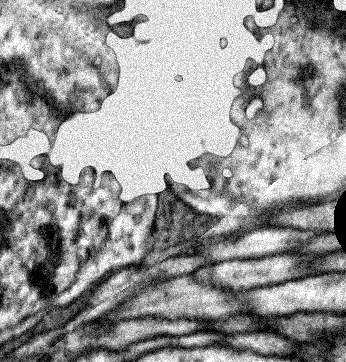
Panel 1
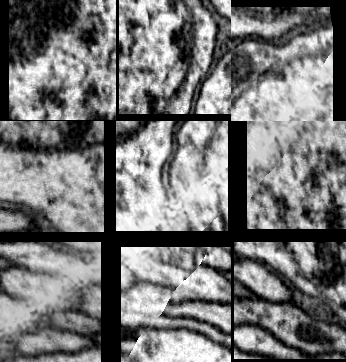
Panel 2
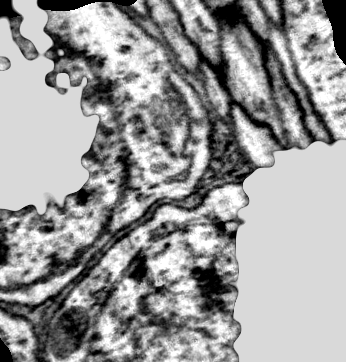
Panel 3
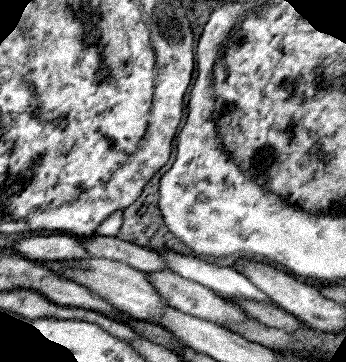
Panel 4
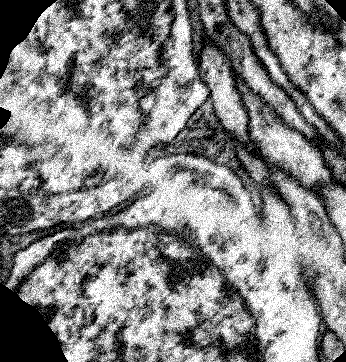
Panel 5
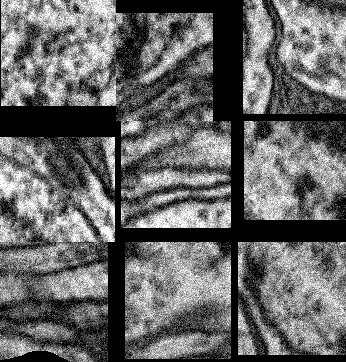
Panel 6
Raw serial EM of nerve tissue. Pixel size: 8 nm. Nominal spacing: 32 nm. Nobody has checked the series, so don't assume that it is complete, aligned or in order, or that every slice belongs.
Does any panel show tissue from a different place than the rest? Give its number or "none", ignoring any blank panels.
none

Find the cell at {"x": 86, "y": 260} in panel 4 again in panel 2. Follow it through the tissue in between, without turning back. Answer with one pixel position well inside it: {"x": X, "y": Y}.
{"x": 147, "y": 306}

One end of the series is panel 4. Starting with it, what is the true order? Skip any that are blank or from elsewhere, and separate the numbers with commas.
4, 2, 1, 6, 5, 3

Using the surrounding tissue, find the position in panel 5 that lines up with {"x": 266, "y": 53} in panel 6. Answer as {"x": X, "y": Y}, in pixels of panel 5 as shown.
{"x": 146, "y": 155}

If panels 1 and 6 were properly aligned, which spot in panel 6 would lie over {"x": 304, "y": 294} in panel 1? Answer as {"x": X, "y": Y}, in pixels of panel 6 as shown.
{"x": 80, "y": 282}

